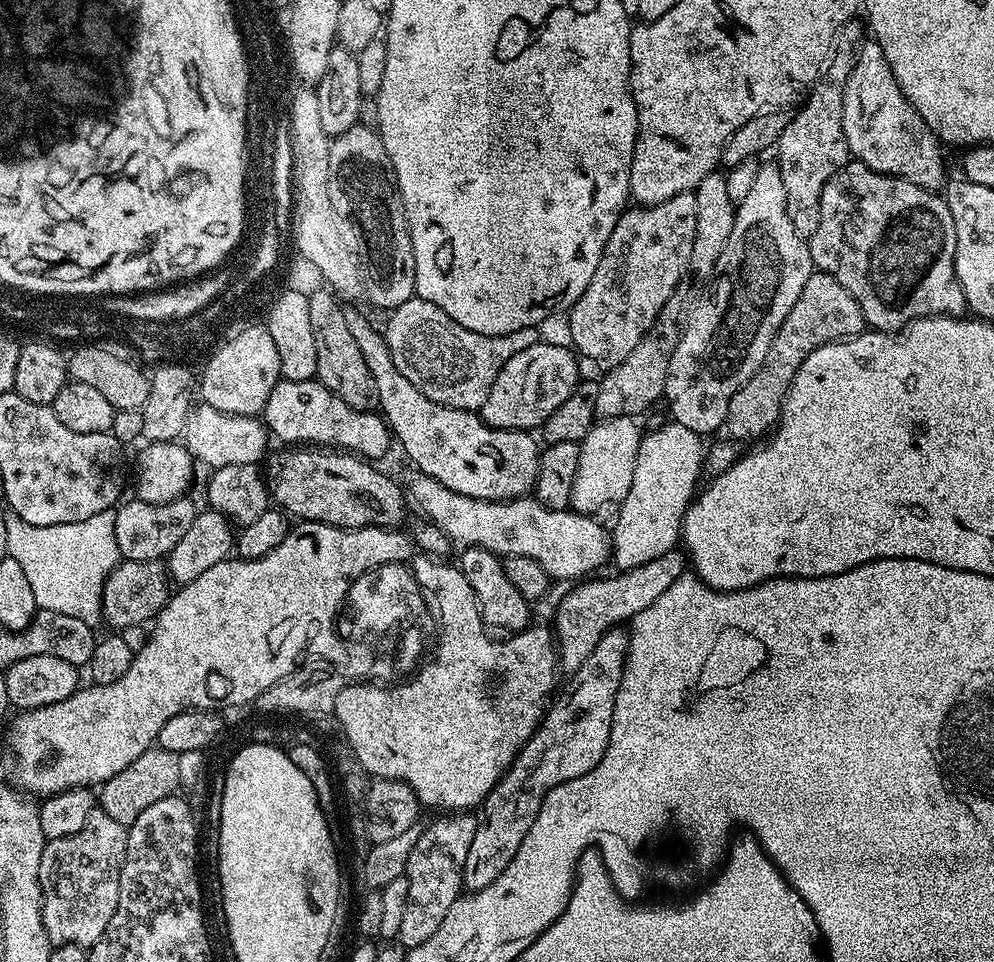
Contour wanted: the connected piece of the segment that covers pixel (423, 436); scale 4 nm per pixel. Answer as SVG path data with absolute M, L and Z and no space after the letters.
M348 306L344 308L346 316L346 326L350 326L350 334L354 334L354 342L358 342L358 350L362 350L362 359L366 362L366 367L370 370L370 378L374 378L374 390L378 390L378 412L383 416L385 424L388 426L388 431L400 443L402 451L408 455L410 463L416 467L415 471L421 476L429 476L438 482L442 482L442 486L446 486L450 490L454 490L463 496L470 496L478 498L479 500L511 500L525 497L536 485L536 478L538 466L540 465L540 446L539 443L531 437L532 434L523 429L506 429L506 428L492 428L485 423L476 412L467 412L461 408L451 408L450 406L442 406L438 402L434 402L430 398L426 398L422 394L422 390L417 390L410 381L398 370L398 366L394 366L394 358L390 358L390 350L384 341L383 331L372 329L372 324L360 312L355 312L355 307Z

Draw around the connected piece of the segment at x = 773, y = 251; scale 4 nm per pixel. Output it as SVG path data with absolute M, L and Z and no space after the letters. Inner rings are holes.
M761 163L756 169L756 185L750 190L750 194L746 194L746 198L742 198L742 202L736 205L734 229L730 232L730 238L727 239L727 244L723 247L723 252L719 255L719 260L716 263L716 279L712 288L712 291L714 290L715 310L712 318L703 310L697 310L688 316L687 322L682 326L678 346L671 356L669 366L667 366L663 399L665 401L668 400L669 409L667 408L667 411L670 413L671 419L696 433L706 434L706 432L721 431L724 428L724 419L726 418L726 411L730 406L730 398L734 398L734 394L753 376L758 370L758 366L762 366L762 362L766 358L766 350L770 350L770 342L773 341L774 334L781 328L786 314L790 314L794 302L798 302L798 297L802 294L803 287L806 286L807 279L812 276L814 265L812 255L808 249L808 240L796 233L796 228L792 225L791 218L788 217L788 204L790 204L790 198L786 194L786 186L782 182L779 163Z

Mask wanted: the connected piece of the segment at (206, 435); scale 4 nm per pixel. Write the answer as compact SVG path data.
M203 402L197 403L189 412L182 440L193 457L200 464L209 464L208 468L212 470L243 463L259 465L270 452L270 433L257 417L226 414Z

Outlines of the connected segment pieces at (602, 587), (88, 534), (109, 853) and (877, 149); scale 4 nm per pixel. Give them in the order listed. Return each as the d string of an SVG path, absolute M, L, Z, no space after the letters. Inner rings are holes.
M673 550L637 568L617 571L616 576L601 575L599 578L588 578L569 587L568 593L557 606L554 617L556 644L560 647L560 664L565 668L565 673L576 672L578 666L582 666L586 658L590 658L596 645L605 639L604 635L615 624L620 624L623 620L624 623L631 621L633 616L646 610L646 606L650 606L654 598L662 594L662 590L669 588L678 577L685 575L685 572L685 553Z
M111 511L94 514L94 518L86 518L82 522L58 526L30 526L22 522L22 518L9 514L6 518L6 538L10 541L8 554L14 558L14 562L22 565L37 609L54 610L54 614L70 614L70 618L82 618L82 622L93 626L101 623L104 583L122 560L118 542L114 538L114 515Z
M97 806L78 834L45 843L42 862L38 866L40 909L44 929L53 946L91 946L102 938L118 906L118 882L126 858L127 841L127 827L114 822L110 814Z
M868 38L861 43L856 65L852 67L848 75L842 98L842 130L846 134L849 153L859 163L870 166L870 170L906 178L906 182L914 182L923 188L940 190L945 187L944 156L940 153L941 141L937 140L930 130L930 126L926 126L922 114L918 114L918 110L914 110L914 106L906 98L906 94L902 94L902 90L898 86L898 78L894 78L894 74L882 54L882 46L876 43L875 39Z

